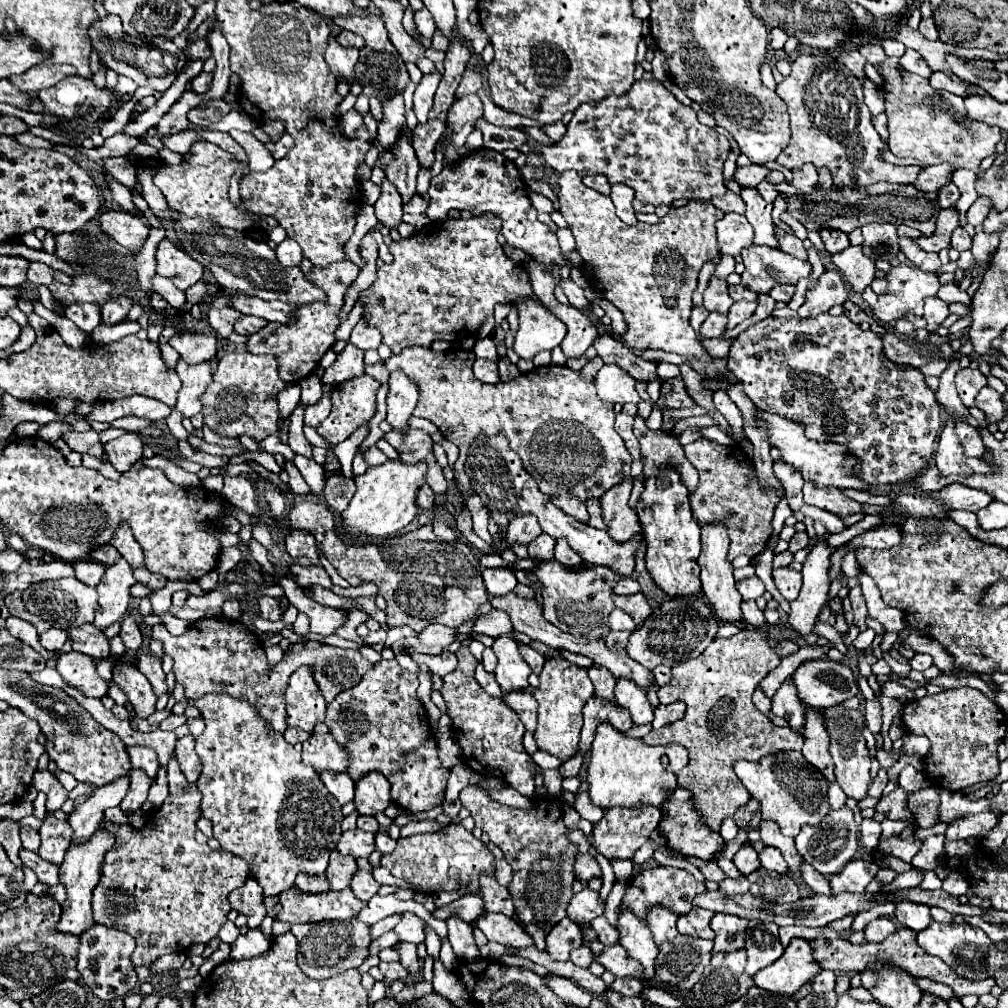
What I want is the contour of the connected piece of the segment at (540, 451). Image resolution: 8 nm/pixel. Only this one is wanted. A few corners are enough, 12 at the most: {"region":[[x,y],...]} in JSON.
{"region":[[472,350],[386,360],[418,384],[414,416],[468,446],[506,434],[548,496],[600,498],[632,456],[614,406],[568,366],[510,382]]}

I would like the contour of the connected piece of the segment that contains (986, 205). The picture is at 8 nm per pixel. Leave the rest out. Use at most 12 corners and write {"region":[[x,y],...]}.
{"region":[[988,198],[978,200],[968,208],[966,220],[980,226],[992,210]]}

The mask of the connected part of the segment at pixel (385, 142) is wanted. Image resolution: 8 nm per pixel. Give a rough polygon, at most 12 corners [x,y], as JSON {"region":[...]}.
{"region":[[402,94],[382,104],[378,140],[390,148],[406,122]]}

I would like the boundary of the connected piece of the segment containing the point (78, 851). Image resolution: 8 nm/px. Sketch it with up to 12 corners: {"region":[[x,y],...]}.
{"region":[[104,828],[72,846],[60,864],[68,890],[58,932],[80,936],[94,924],[92,890],[104,854],[114,846]]}

